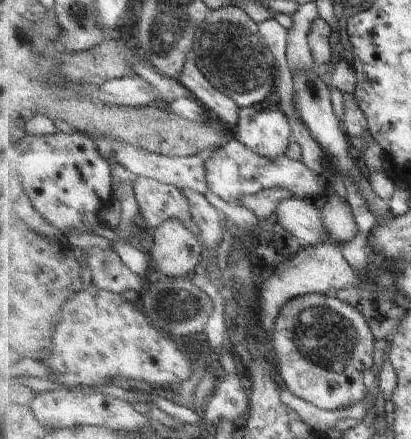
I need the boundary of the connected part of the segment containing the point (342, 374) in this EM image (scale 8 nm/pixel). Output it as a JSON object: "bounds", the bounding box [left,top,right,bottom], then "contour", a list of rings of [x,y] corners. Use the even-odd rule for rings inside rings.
{"bounds":[272,295,378,411],"contour":[[[304,295],[282,307],[274,327],[272,348],[279,380],[293,395],[329,411],[352,407],[366,397],[366,375],[375,366],[378,340],[357,308],[334,296]]]}

